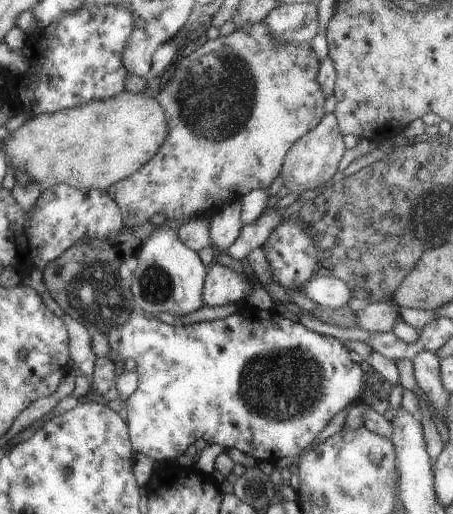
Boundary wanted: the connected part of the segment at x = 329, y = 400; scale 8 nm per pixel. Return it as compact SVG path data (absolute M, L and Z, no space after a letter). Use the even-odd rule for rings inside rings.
M248 305L242 306L231 316L213 320L211 322L195 322L187 326L176 324L168 326L157 320L155 316L147 316L138 307L134 307L129 314L127 322L112 328L105 334L109 348L118 353L120 358L131 359L137 372L137 389L125 400L125 418L129 441L135 453L142 453L151 461L175 462L179 456L184 455L186 448L197 440L204 439L207 444L219 444L223 449L235 448L243 454L249 454L256 462L267 461L275 464L278 458L295 456L306 449L317 434L329 421L350 402L364 394L365 378L368 370L364 365L350 362L349 351L345 348L343 340L311 332L297 320L287 320L277 312L259 310Z

